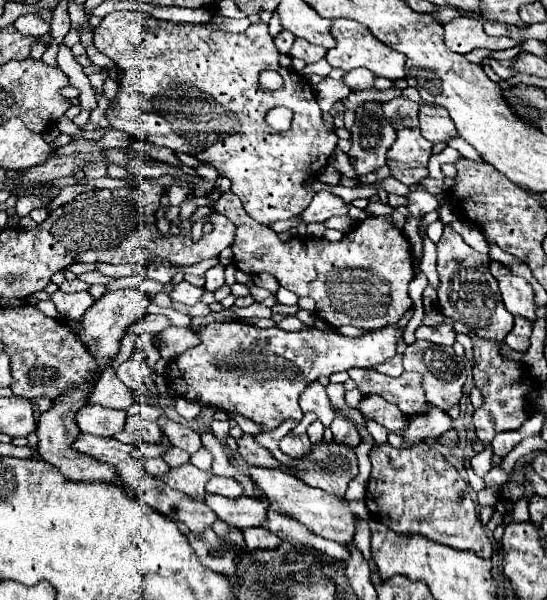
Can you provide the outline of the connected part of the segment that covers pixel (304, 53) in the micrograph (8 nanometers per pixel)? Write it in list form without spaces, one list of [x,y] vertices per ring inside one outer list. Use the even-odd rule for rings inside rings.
[[[295,38],[293,46],[289,50],[291,58],[301,58],[301,60],[305,60],[309,64],[325,58],[325,54],[327,54],[327,50],[323,50],[321,46],[313,46],[313,44],[309,44],[309,42],[301,40],[301,38]]]

